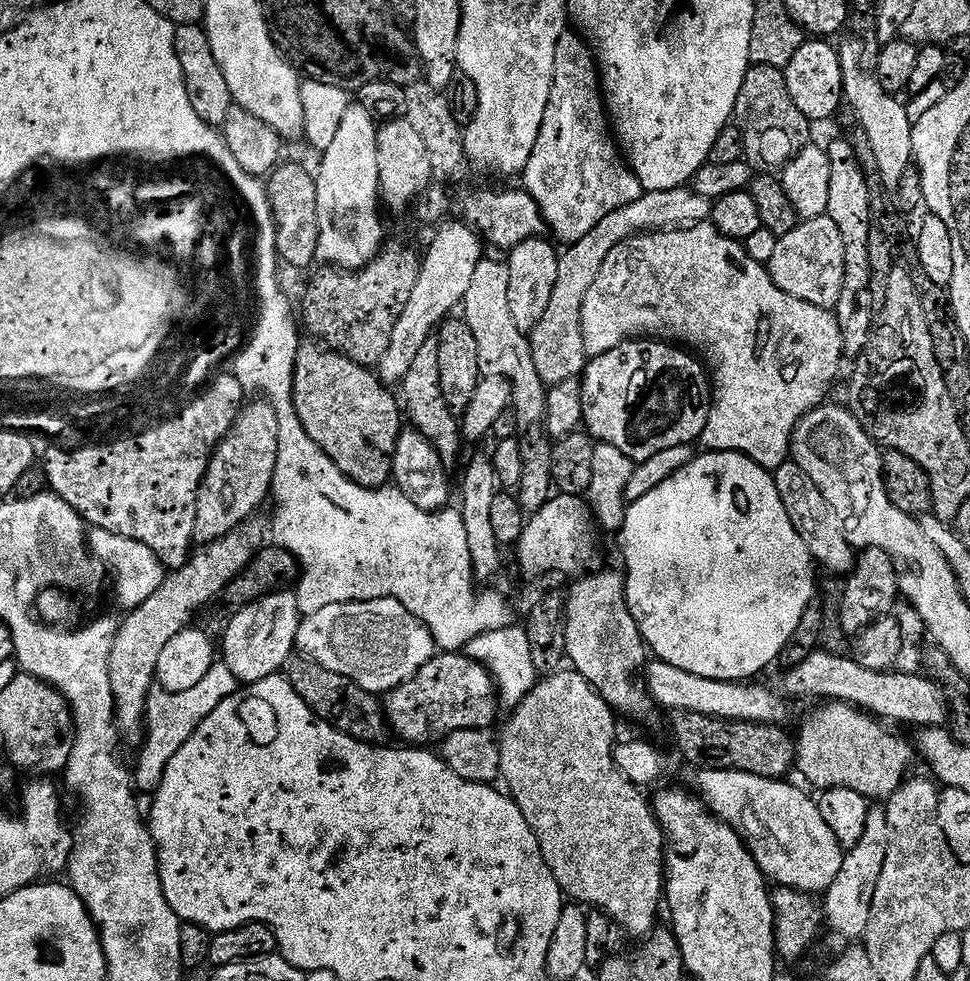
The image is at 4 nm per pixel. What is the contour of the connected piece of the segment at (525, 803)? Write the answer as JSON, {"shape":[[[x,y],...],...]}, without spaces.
{"shape":[[[557,670],[545,675],[537,680],[532,692],[526,694],[524,699],[516,709],[510,712],[509,720],[505,722],[504,729],[498,732],[498,743],[500,746],[500,774],[503,783],[508,783],[507,791],[510,793],[513,802],[522,810],[522,818],[530,822],[530,830],[534,830],[534,838],[538,838],[538,846],[542,850],[542,858],[546,858],[546,866],[550,866],[550,874],[558,882],[558,886],[563,890],[565,897],[569,901],[580,906],[587,906],[589,909],[605,912],[612,919],[613,925],[624,932],[629,932],[636,938],[647,938],[652,935],[657,927],[656,915],[662,912],[662,901],[664,895],[664,831],[660,829],[660,824],[656,821],[656,814],[647,796],[636,785],[630,783],[628,779],[620,773],[618,766],[614,762],[613,748],[618,743],[616,736],[617,713],[613,712],[608,703],[600,697],[574,670]]]}

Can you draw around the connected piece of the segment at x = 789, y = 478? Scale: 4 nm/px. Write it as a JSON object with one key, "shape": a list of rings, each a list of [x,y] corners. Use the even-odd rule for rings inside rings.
{"shape":[[[789,462],[776,469],[774,479],[782,498],[782,506],[786,506],[786,514],[790,514],[790,522],[794,522],[794,530],[798,530],[802,542],[806,542],[806,550],[810,550],[813,561],[821,569],[824,567],[828,574],[851,573],[856,566],[857,549],[846,538],[844,527],[838,522],[834,510],[830,510],[826,498],[822,498],[822,490],[818,490],[818,486],[810,482],[806,470]]]}

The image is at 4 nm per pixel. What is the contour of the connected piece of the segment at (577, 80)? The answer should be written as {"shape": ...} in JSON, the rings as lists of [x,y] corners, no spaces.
{"shape":[[[565,30],[562,34],[562,38],[558,38],[558,50],[554,50],[554,78],[550,86],[550,102],[546,106],[546,114],[542,118],[542,126],[538,130],[538,140],[534,142],[534,150],[530,154],[530,160],[526,162],[522,173],[522,179],[524,179],[524,184],[522,184],[523,191],[528,192],[530,198],[532,198],[538,206],[547,231],[549,233],[553,232],[553,234],[561,240],[561,245],[564,246],[586,238],[586,234],[590,234],[590,230],[594,230],[594,226],[598,226],[598,222],[602,222],[602,218],[606,218],[606,214],[610,214],[619,208],[630,206],[630,202],[634,202],[642,195],[642,189],[638,178],[632,173],[632,169],[628,167],[614,139],[613,133],[610,131],[610,121],[606,115],[600,73],[596,67],[596,58],[592,55],[592,49],[588,47],[584,37],[577,34],[575,31]]]}

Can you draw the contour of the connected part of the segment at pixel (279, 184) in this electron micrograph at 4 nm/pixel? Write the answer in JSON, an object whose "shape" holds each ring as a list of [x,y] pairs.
{"shape":[[[281,163],[267,177],[268,201],[276,223],[276,255],[292,268],[308,268],[317,263],[318,248],[318,194],[316,177],[300,164]]]}

